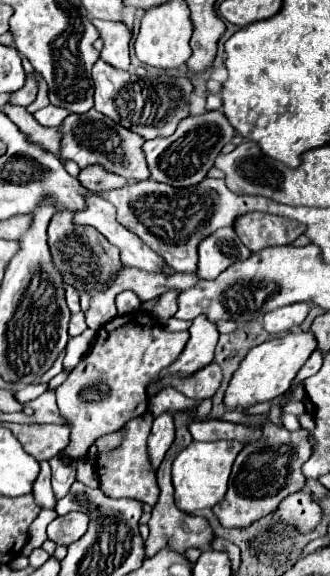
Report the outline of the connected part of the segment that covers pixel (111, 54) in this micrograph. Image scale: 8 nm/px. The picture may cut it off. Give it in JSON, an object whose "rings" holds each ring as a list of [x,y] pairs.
{"rings":[[[91,19],[91,23],[97,27],[103,49],[101,59],[117,69],[129,69],[129,41],[131,41],[131,29],[125,23],[113,23],[113,21],[101,21]]]}

